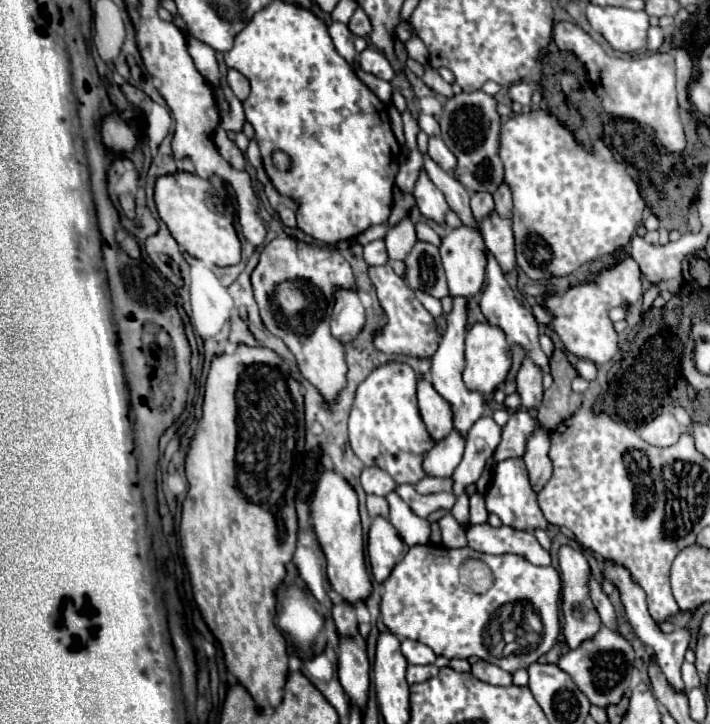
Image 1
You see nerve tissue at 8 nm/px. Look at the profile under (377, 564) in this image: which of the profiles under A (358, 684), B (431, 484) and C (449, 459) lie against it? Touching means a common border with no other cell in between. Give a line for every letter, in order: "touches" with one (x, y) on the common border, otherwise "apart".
A: apart
B: apart
C: apart

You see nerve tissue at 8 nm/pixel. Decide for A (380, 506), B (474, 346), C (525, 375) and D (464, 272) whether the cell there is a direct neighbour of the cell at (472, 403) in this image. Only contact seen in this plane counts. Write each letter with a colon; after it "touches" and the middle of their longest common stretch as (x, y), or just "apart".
A: apart
B: touches (469, 388)
C: apart
D: touches (461, 297)

